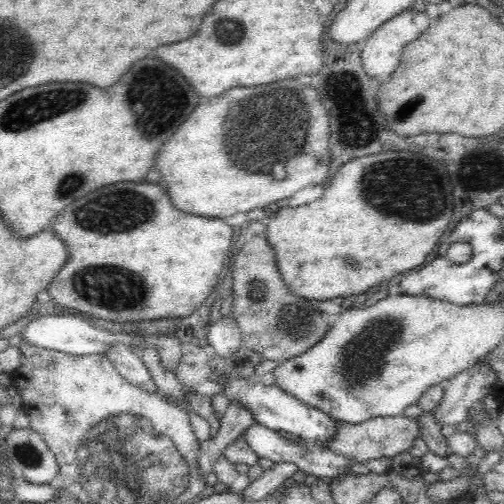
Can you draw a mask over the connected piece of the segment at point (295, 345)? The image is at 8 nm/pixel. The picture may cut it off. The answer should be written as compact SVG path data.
M265 234L250 236L248 244L236 254L230 282L229 286L233 296L231 318L237 323L240 330L241 345L252 349L255 354L260 354L264 361L282 363L308 352L310 347L318 345L322 338L326 338L330 325L323 318L325 313L317 306L318 301L310 302L290 291L289 286L279 273L274 251Z

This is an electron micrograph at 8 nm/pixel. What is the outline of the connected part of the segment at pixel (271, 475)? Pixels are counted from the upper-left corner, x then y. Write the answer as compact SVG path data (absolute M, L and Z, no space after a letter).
M293 462L276 463L271 470L264 471L261 476L248 484L242 490L242 499L249 502L258 502L265 496L272 494L286 478L290 478L299 468Z

